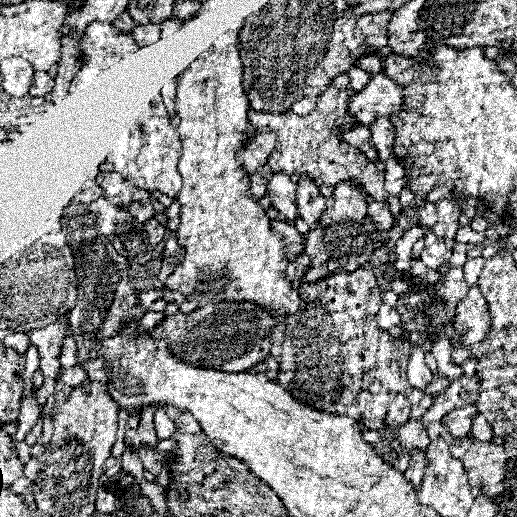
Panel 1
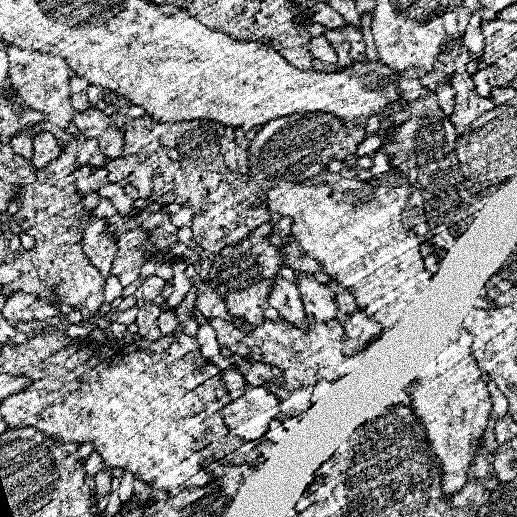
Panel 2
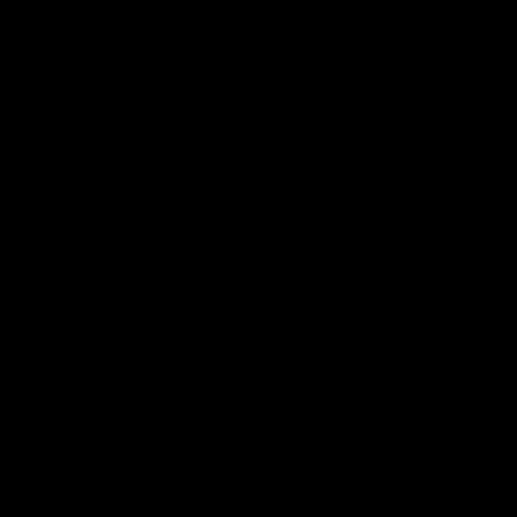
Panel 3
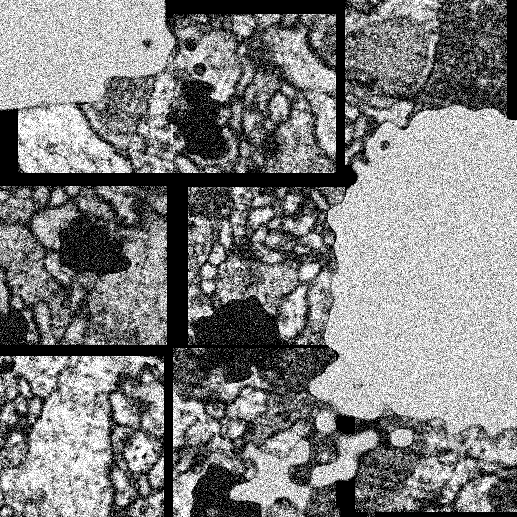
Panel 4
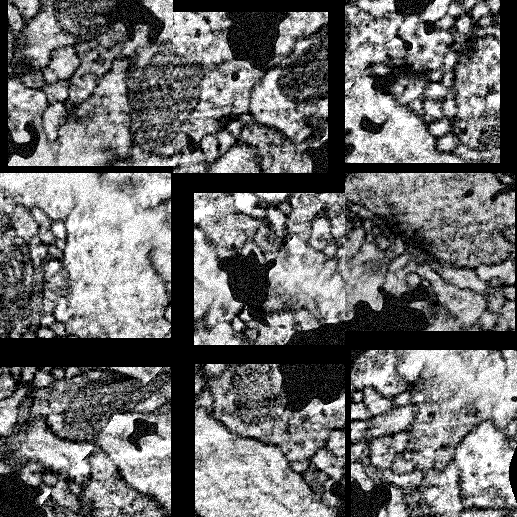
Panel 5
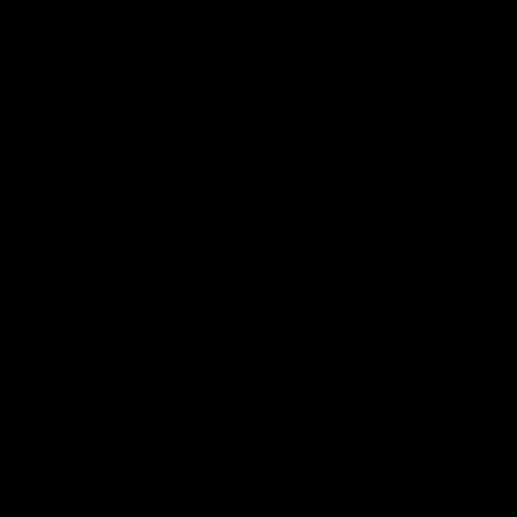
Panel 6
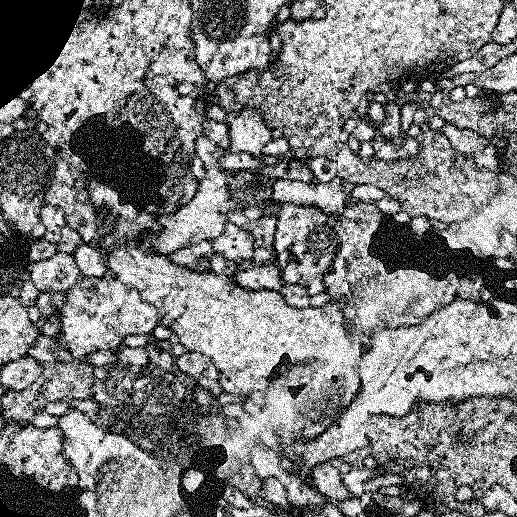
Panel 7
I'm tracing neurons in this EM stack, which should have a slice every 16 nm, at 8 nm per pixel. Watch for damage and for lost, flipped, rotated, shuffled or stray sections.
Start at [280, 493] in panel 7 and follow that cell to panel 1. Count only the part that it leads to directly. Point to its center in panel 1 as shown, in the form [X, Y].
[97, 368]

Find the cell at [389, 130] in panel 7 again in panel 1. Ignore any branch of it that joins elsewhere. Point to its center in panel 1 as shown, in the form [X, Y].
[446, 228]

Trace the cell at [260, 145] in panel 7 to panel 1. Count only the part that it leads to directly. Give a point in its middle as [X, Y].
[382, 98]

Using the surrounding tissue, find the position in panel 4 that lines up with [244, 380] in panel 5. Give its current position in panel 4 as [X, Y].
[124, 86]

